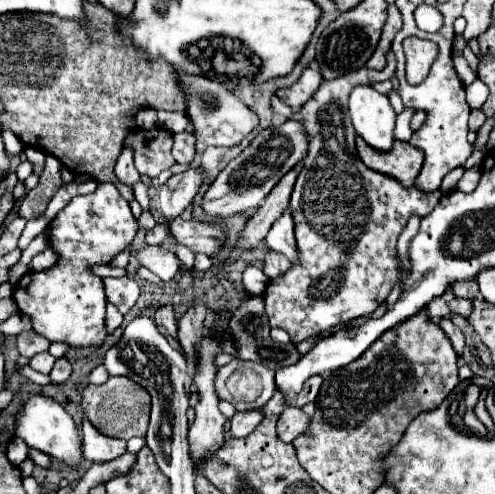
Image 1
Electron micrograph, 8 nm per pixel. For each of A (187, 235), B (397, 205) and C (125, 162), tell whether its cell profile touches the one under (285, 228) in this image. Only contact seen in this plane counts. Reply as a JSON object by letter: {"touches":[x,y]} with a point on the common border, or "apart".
{"A":"apart","B":{"touches":[294,235]},"C":"apart"}

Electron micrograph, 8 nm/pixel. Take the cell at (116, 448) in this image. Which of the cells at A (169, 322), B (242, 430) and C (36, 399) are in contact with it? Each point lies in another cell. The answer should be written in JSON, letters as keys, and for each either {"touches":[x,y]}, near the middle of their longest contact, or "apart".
{"A":"apart","B":"apart","C":{"touches":[81,443]}}

